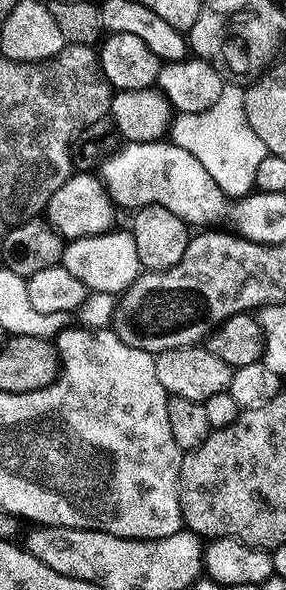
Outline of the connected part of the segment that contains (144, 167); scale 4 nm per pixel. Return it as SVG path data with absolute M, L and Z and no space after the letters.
M161 139L146 144L126 142L121 146L122 149L111 151L100 165L100 183L111 203L119 209L137 210L153 204L164 206L164 210L172 210L172 214L190 226L209 225L206 224L209 220L216 220L225 212L227 201L224 193L198 164L197 158L186 150Z

